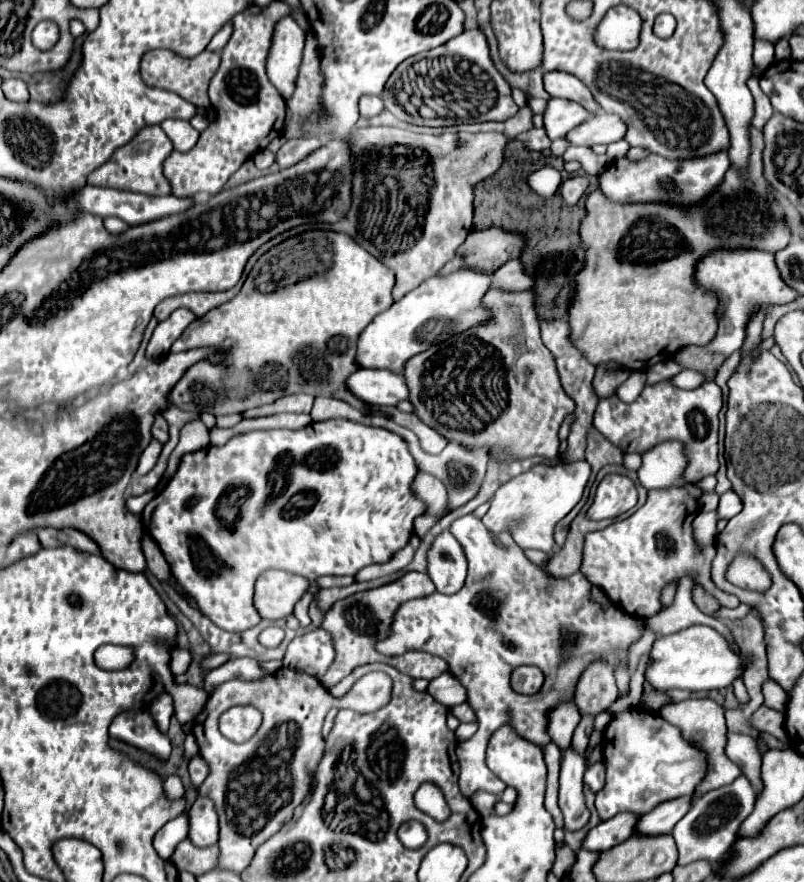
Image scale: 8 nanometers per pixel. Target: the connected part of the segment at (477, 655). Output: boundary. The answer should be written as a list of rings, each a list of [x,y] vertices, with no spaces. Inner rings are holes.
[[[465,515],[453,521],[451,533],[463,545],[469,561],[469,573],[463,589],[457,591],[455,595],[443,595],[435,591],[429,597],[405,601],[393,615],[389,637],[377,641],[375,649],[387,657],[401,655],[407,651],[425,651],[449,663],[449,671],[453,673],[453,677],[457,677],[461,685],[465,685],[467,703],[471,705],[479,721],[477,733],[471,739],[459,743],[457,747],[457,757],[461,767],[459,789],[465,797],[469,797],[477,789],[489,791],[493,795],[501,795],[507,785],[501,783],[499,777],[495,777],[485,763],[485,749],[489,737],[501,725],[509,725],[515,729],[519,737],[535,745],[543,747],[545,743],[549,743],[547,717],[545,717],[547,711],[555,707],[559,701],[567,701],[573,697],[575,683],[591,661],[603,659],[611,665],[615,665],[617,659],[627,661],[627,649],[639,637],[639,623],[617,605],[611,605],[607,611],[601,611],[595,603],[591,603],[589,601],[591,583],[581,573],[575,573],[573,577],[565,577],[565,579],[553,579],[541,567],[529,563],[521,547],[517,547],[513,541],[499,541],[501,545],[497,545],[495,535],[491,535],[481,523],[481,519],[477,519],[475,515]],[[519,663],[533,663],[541,667],[545,675],[545,683],[543,689],[537,691],[535,695],[519,695],[511,689],[509,675],[511,669],[517,667]]]

